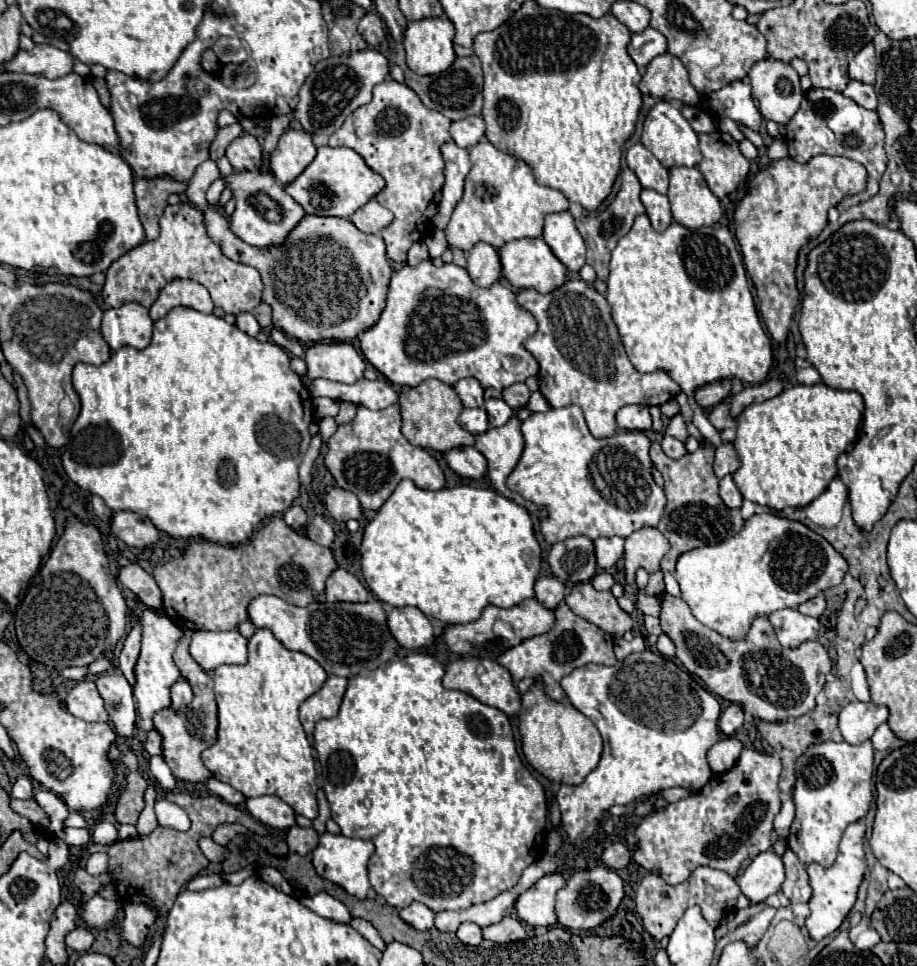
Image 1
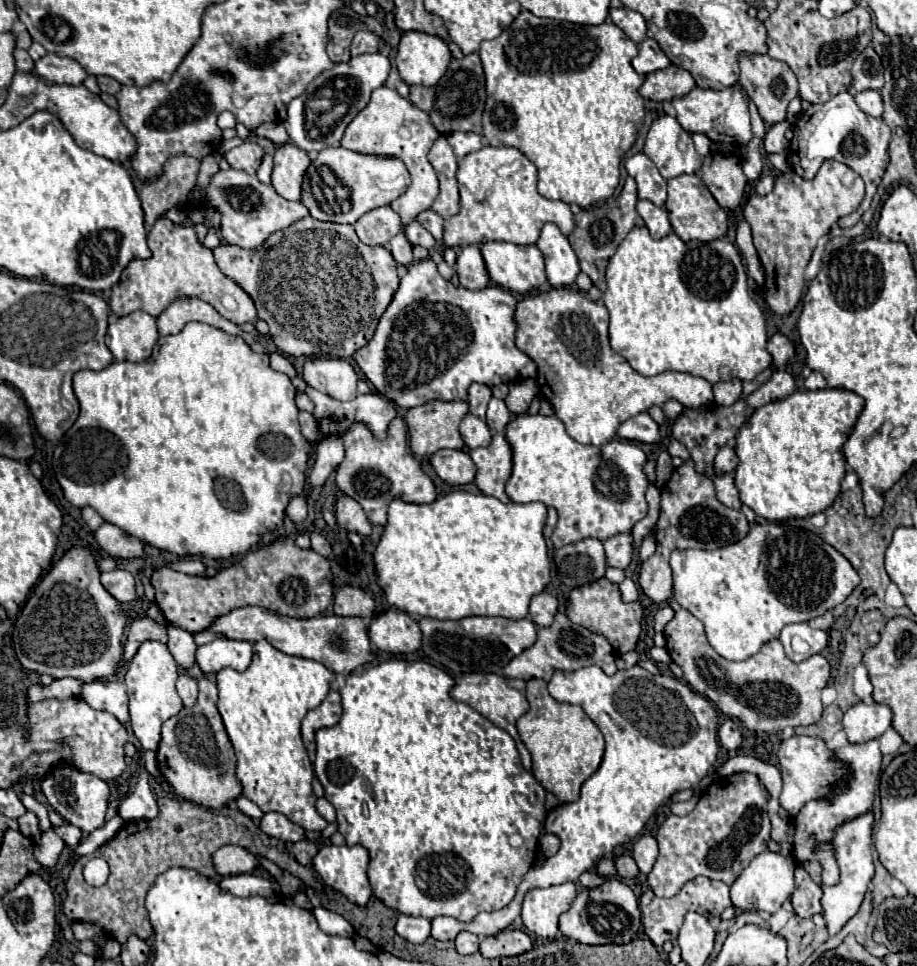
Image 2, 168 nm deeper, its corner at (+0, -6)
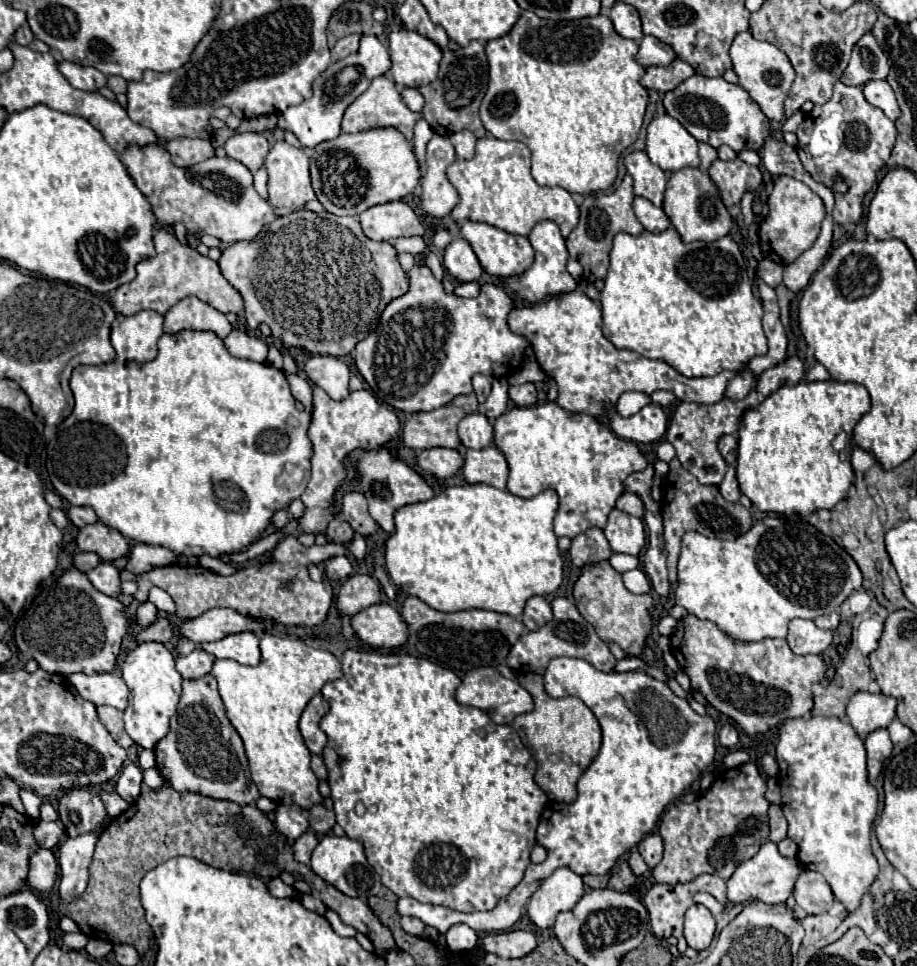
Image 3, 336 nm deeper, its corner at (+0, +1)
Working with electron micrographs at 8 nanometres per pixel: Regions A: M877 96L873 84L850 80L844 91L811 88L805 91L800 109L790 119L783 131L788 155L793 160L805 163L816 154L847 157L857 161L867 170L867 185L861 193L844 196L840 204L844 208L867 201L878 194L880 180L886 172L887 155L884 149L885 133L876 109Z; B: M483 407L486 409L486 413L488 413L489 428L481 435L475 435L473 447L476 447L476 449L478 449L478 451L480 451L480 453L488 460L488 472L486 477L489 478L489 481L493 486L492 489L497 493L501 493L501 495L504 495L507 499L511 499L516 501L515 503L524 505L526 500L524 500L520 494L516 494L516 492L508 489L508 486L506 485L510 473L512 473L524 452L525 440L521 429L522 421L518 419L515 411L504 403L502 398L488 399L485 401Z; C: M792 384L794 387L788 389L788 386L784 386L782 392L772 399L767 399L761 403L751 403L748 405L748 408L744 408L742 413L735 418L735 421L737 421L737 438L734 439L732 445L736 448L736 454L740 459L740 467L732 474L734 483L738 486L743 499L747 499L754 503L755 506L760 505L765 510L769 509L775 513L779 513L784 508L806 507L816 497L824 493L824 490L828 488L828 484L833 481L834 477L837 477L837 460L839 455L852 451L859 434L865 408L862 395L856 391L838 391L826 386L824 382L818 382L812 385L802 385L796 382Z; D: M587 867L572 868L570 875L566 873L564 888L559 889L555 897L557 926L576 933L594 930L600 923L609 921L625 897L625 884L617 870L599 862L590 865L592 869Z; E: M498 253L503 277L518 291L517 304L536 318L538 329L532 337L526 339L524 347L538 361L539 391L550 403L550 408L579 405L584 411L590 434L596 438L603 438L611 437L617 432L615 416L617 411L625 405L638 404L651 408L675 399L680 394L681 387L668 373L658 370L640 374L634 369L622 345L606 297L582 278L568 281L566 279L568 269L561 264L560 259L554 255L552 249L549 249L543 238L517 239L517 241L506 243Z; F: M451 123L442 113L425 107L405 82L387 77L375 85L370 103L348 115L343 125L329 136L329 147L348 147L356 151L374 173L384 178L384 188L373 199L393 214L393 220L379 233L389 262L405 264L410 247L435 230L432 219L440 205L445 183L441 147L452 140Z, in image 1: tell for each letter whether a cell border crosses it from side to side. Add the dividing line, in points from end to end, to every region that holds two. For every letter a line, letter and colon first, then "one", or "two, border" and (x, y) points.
A: two, border (841, 92), (857, 104), (875, 110)
B: two, border (514, 412), (500, 426), (489, 426)
C: one
D: one
E: two, border (567, 280), (554, 290), (546, 293), (539, 292), (535, 288), (523, 287), (518, 291)
F: one

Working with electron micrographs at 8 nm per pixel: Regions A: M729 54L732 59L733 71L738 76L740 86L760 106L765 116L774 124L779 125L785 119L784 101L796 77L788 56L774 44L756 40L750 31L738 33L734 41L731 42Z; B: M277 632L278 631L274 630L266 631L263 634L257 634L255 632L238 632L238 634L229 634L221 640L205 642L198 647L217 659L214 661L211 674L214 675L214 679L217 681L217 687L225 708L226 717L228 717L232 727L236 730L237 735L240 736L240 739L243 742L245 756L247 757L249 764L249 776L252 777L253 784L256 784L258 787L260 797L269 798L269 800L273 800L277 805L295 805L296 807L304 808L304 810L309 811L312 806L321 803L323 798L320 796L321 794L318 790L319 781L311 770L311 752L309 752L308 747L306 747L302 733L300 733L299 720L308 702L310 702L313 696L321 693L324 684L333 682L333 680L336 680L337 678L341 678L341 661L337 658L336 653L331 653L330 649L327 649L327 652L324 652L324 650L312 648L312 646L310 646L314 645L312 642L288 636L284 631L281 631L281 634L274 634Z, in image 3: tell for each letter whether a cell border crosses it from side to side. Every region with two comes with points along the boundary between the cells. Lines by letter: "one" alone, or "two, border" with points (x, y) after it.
A: one
B: two, border (260, 634), (260, 658), (255, 665), (246, 665), (228, 658), (217, 659)

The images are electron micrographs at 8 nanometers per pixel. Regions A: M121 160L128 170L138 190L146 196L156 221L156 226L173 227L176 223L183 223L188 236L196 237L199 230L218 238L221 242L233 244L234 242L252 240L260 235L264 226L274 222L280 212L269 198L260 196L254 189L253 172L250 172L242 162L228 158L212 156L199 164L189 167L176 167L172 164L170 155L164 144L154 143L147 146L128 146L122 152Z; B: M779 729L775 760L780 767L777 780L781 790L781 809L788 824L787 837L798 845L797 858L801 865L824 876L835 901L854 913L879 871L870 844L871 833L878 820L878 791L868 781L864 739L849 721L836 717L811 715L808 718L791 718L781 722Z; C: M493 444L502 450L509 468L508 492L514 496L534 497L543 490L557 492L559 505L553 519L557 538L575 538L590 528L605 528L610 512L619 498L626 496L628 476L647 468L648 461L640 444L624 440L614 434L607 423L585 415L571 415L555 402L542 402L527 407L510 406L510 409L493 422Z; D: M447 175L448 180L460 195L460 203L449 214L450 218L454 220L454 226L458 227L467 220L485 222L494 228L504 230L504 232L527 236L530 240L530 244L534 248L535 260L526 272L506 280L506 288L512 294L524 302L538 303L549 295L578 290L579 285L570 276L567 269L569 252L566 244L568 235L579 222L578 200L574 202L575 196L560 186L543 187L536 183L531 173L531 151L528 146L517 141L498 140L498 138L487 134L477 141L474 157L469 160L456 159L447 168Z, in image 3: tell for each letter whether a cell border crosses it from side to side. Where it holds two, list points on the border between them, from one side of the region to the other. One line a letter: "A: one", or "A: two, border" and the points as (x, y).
A: one
B: one
C: one
D: two, border (528, 236), (538, 221), (551, 219), (566, 237)

